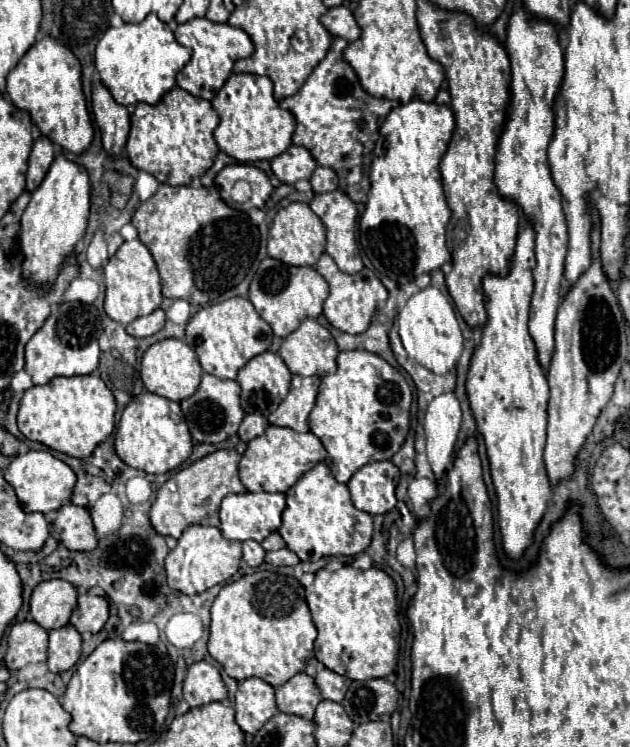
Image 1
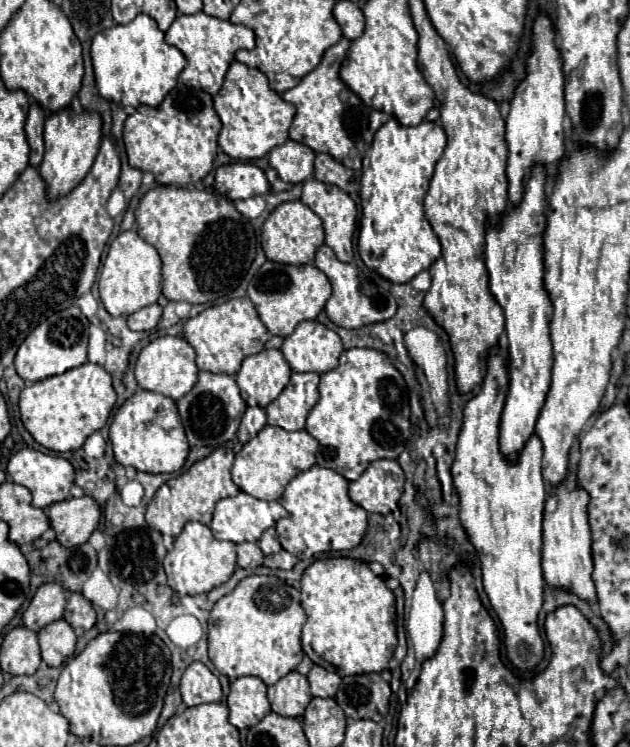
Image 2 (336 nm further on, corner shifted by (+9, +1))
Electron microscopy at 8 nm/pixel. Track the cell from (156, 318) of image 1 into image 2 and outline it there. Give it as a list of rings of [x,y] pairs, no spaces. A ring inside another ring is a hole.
[[[159,304],[145,306],[137,312],[133,312],[131,316],[127,316],[127,324],[131,330],[151,330],[161,320],[161,312],[163,312],[163,308]]]

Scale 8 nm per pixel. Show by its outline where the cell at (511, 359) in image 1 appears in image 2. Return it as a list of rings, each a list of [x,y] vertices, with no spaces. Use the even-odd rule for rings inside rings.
[[[493,348],[487,364],[489,370],[479,394],[465,406],[465,420],[457,442],[457,460],[453,462],[451,474],[461,504],[461,526],[477,550],[483,588],[503,626],[507,658],[517,670],[529,672],[543,660],[545,650],[537,626],[545,588],[541,572],[541,522],[547,494],[541,478],[543,446],[537,436],[531,436],[521,450],[517,464],[509,464],[503,458],[497,444],[497,428],[509,388],[507,362],[501,360],[499,348]]]

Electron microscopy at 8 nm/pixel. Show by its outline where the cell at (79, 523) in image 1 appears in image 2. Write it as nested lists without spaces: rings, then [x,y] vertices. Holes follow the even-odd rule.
[[[91,496],[67,498],[49,506],[49,522],[63,546],[79,546],[87,542],[99,520],[101,510]]]

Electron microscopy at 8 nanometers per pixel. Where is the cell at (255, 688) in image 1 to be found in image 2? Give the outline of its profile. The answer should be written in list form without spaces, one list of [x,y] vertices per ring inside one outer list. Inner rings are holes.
[[[241,676],[231,682],[229,696],[229,722],[239,730],[251,728],[271,712],[267,700],[267,686],[257,676]]]

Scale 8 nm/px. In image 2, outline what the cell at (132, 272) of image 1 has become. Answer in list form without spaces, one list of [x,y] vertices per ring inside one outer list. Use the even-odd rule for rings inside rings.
[[[135,230],[121,232],[111,242],[99,276],[99,294],[105,310],[111,316],[129,316],[143,306],[155,304],[161,296],[161,258],[157,250],[147,244]]]

